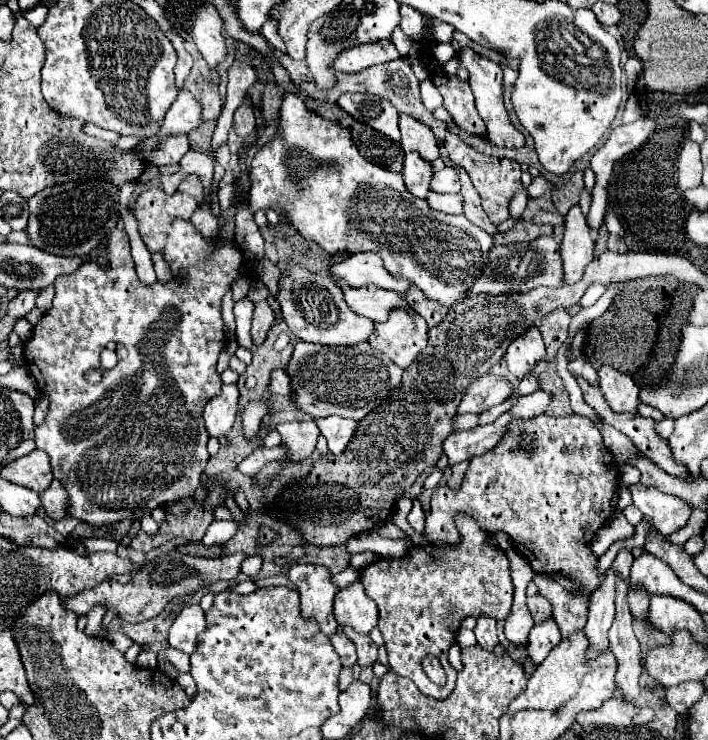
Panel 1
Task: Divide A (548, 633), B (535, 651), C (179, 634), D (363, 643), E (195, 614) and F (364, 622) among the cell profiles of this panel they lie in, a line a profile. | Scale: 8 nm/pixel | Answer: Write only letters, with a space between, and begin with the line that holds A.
A B
C E
D
F

